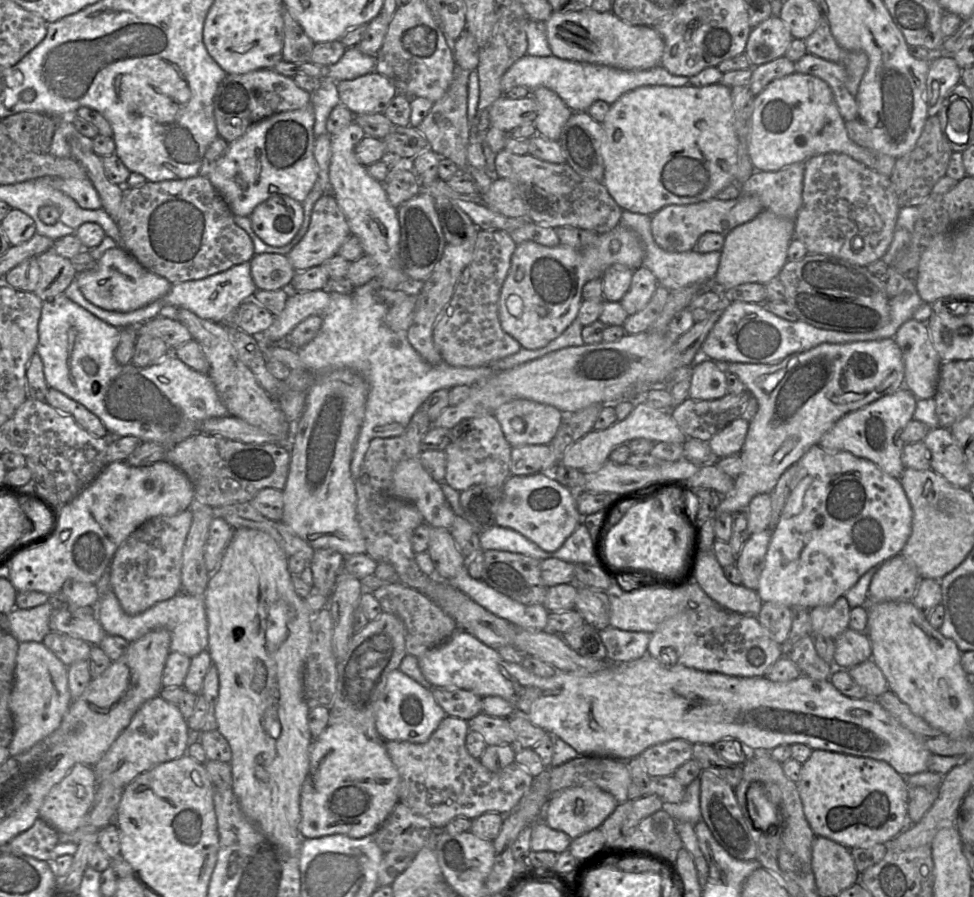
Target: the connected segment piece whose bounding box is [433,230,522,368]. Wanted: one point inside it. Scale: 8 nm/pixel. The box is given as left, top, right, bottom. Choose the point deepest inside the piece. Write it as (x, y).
(468, 333)

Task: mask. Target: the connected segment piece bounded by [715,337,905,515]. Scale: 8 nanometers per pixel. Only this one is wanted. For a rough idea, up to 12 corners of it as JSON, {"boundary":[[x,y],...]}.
{"boundary":[[894,337],[716,362],[756,398],[715,515],[770,494],[840,418],[905,387]]}

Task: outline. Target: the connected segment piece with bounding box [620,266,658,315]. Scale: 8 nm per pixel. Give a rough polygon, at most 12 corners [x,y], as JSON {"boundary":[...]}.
{"boundary":[[646,267],[633,271],[620,300],[628,315],[641,311],[658,286]]}

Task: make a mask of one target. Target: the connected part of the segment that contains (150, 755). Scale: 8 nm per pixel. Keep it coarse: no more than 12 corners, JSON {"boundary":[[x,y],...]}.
{"boundary":[[156,696],[93,766],[124,788],[184,755],[188,726]]}

